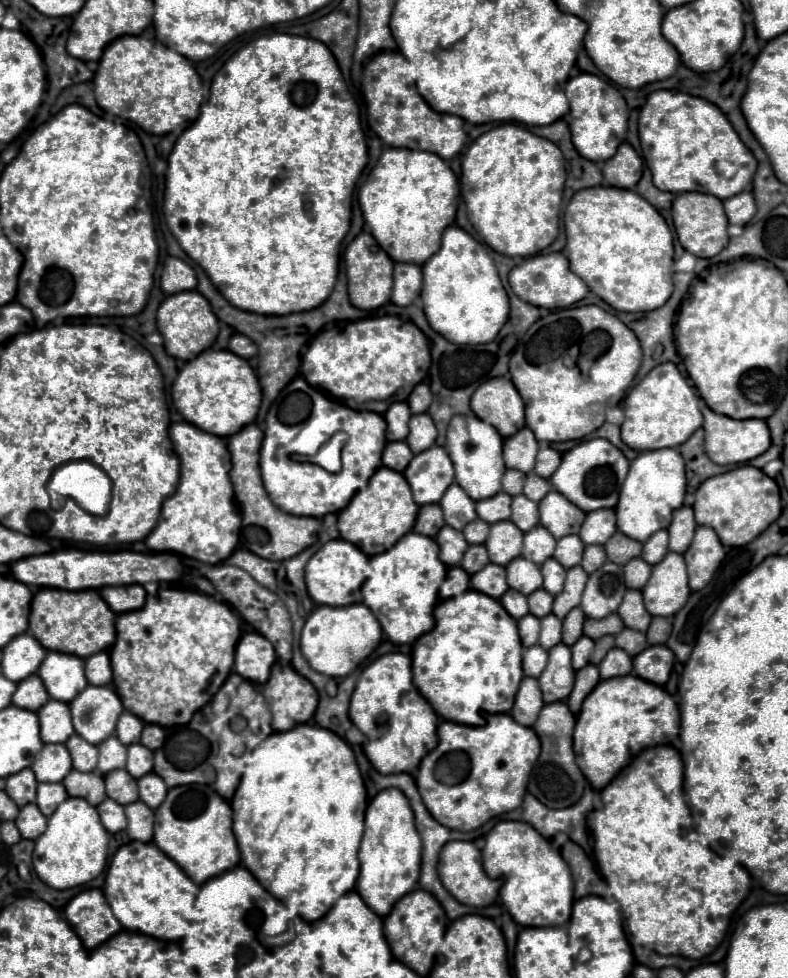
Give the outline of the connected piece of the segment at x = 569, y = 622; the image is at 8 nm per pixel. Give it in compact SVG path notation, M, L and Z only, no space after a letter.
M580 608L570 610L570 614L564 618L564 626L562 626L562 644L572 646L580 636L582 636L582 626L584 626L586 616L582 614Z

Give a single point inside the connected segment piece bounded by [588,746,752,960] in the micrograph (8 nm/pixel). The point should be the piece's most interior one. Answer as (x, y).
(677, 895)

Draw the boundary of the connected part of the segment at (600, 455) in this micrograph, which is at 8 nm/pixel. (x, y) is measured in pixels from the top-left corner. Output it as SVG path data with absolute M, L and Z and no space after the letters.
M604 438L584 440L562 456L562 464L552 474L550 484L556 492L568 498L574 506L584 512L594 512L600 508L614 508L618 502L618 490L628 474L628 460L624 454Z

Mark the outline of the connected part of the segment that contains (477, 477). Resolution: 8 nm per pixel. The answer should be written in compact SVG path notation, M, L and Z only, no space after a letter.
M474 414L468 416L454 416L448 426L446 434L446 452L450 454L450 460L454 462L456 470L456 482L466 490L466 494L478 502L492 498L502 490L502 474L506 472L506 466L502 462L502 436L494 430L494 426L482 422Z

